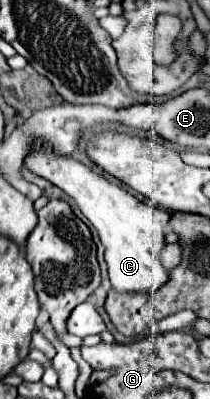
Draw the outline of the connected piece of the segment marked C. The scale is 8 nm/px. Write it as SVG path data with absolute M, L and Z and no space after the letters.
M37 143L27 153L23 167L47 179L49 183L65 191L69 197L73 197L81 213L93 223L105 247L109 279L115 291L153 293L167 281L169 273L163 269L161 259L159 259L159 253L165 245L165 227L169 221L167 211L145 205L143 201L133 197L129 191L125 191L121 185L105 179L103 175L95 173L91 167L83 165L81 161L75 161L67 155L57 155L51 147L43 143Z

